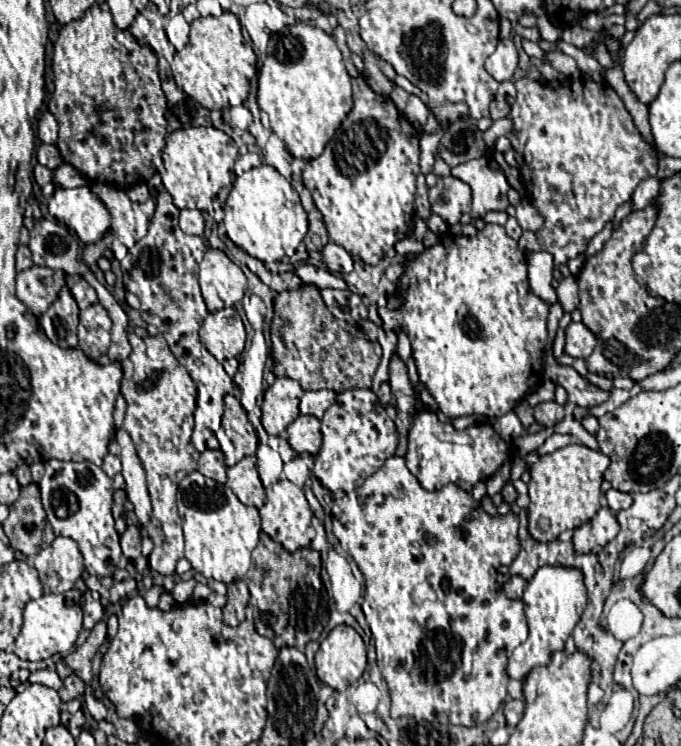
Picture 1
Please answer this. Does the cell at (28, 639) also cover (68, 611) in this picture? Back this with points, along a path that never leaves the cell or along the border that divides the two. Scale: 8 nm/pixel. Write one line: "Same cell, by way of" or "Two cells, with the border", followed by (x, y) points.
Same cell, by way of (46, 631)

